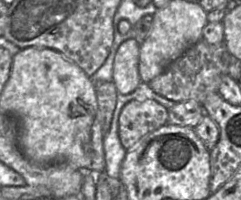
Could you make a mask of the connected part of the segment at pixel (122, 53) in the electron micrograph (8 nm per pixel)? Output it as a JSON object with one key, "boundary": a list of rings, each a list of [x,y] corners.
{"boundary":[[[128,39],[119,46],[113,63],[113,83],[119,94],[133,92],[141,83],[138,71],[139,43]]]}

